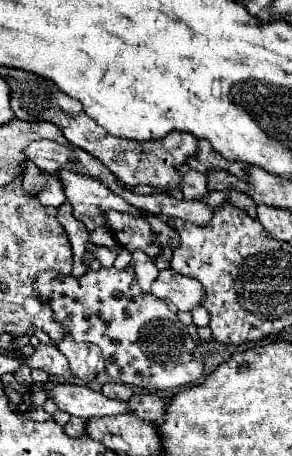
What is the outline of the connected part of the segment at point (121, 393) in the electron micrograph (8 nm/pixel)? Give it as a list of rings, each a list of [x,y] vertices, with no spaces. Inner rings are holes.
[[[107,383],[107,385],[101,387],[101,393],[103,393],[105,397],[117,399],[117,401],[127,401],[127,399],[133,395],[131,387],[129,387],[129,385],[123,385],[123,383]]]

